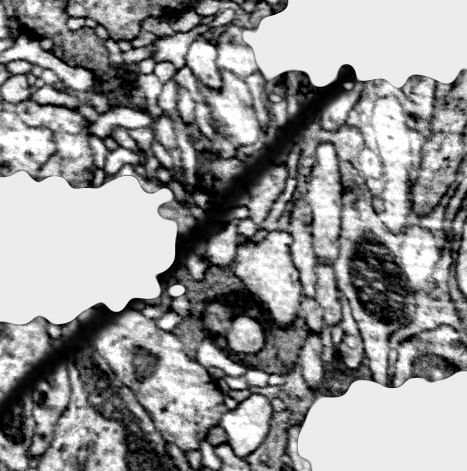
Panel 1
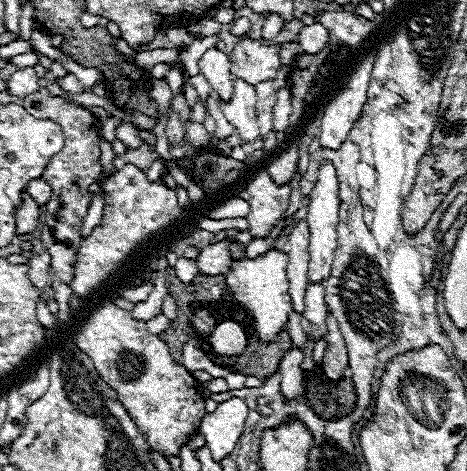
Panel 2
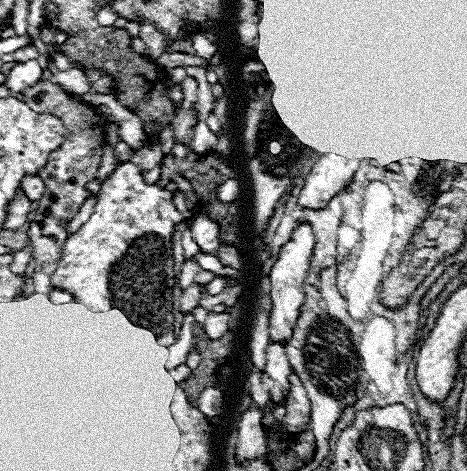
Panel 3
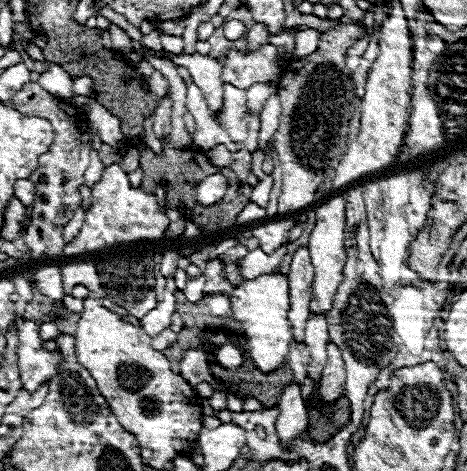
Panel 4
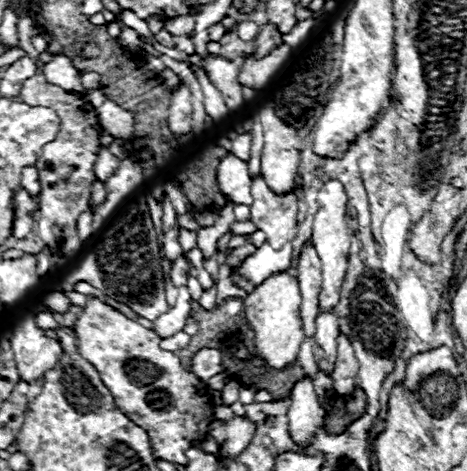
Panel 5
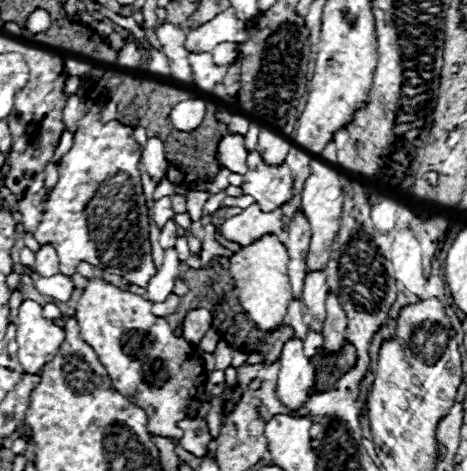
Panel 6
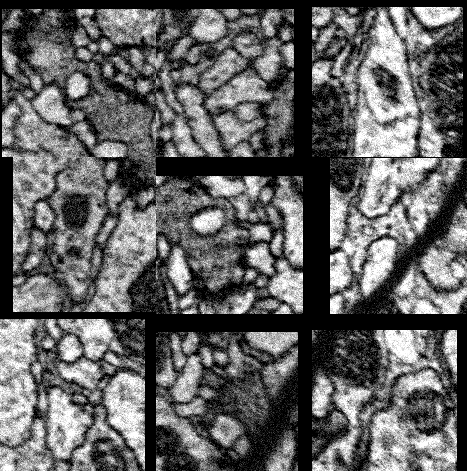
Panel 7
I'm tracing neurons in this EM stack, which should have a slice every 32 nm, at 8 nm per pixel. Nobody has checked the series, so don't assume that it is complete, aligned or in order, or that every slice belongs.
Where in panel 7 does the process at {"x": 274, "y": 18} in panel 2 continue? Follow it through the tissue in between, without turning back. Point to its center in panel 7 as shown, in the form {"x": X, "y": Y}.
{"x": 231, "y": 64}

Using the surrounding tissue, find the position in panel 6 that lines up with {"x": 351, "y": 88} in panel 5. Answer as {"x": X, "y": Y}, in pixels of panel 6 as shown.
{"x": 329, "y": 80}

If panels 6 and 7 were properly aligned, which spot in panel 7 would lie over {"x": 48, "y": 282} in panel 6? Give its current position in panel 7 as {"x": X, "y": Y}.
{"x": 72, "y": 368}

